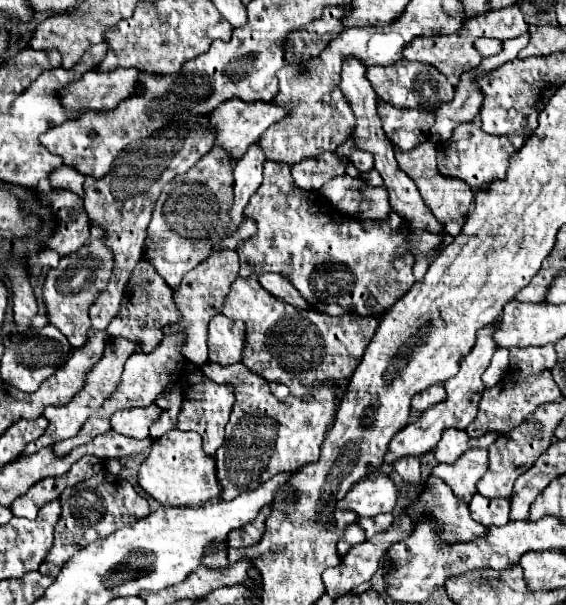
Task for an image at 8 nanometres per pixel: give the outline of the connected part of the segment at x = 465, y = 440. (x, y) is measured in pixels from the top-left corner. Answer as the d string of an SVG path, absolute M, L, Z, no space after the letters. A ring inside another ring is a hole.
M444 429L440 443L436 445L436 461L438 463L454 463L464 451L472 449L472 447L480 447L480 449L488 449L494 441L496 441L498 433L486 433L478 439L470 439L466 431L462 429Z

